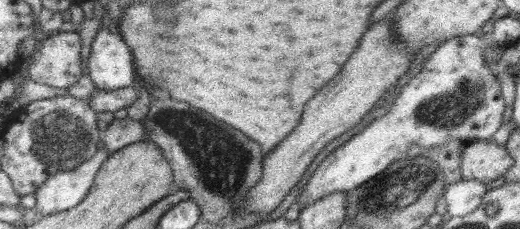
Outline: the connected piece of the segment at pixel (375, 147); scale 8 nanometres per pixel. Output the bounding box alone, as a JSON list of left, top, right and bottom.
[296,34,503,210]

